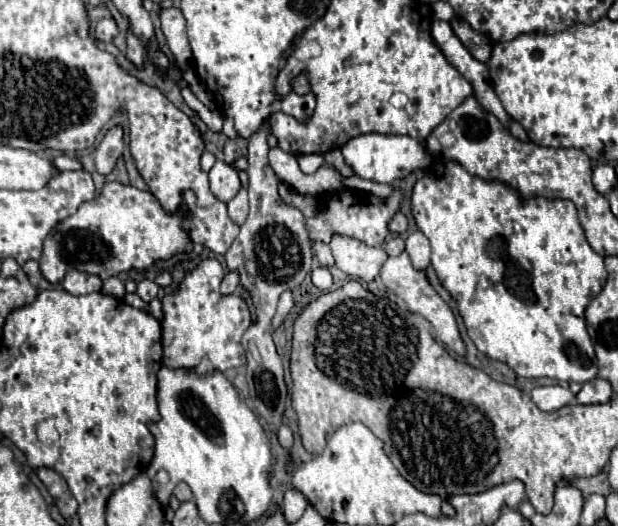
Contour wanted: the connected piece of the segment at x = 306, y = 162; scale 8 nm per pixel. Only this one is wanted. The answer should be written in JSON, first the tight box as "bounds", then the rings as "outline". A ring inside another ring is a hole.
{"bounds":[297,154,323,174],"outline":[[[305,154],[305,156],[297,156],[301,172],[303,174],[313,174],[321,164],[323,164],[323,156],[321,154]]]}

